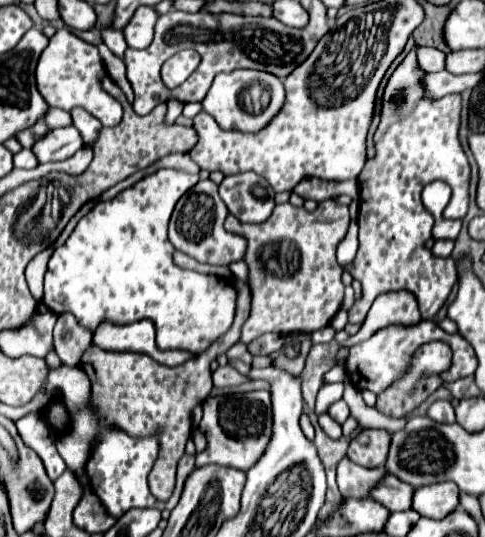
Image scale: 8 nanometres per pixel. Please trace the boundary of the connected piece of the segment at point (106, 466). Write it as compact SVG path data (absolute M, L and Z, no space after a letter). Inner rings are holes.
M107 426L105 430L101 430L101 434L97 436L97 442L91 450L91 456L85 464L85 474L89 478L89 484L93 488L93 492L99 496L99 500L103 502L103 506L107 508L107 512L113 518L123 516L127 510L131 508L157 508L157 510L173 510L179 502L179 496L183 492L183 487L187 476L193 472L195 468L195 454L183 454L178 462L177 480L175 492L171 496L171 502L161 502L157 500L147 484L147 476L153 468L153 462L157 460L159 454L159 436L149 436L149 438L133 438L127 432L115 428L115 426Z

